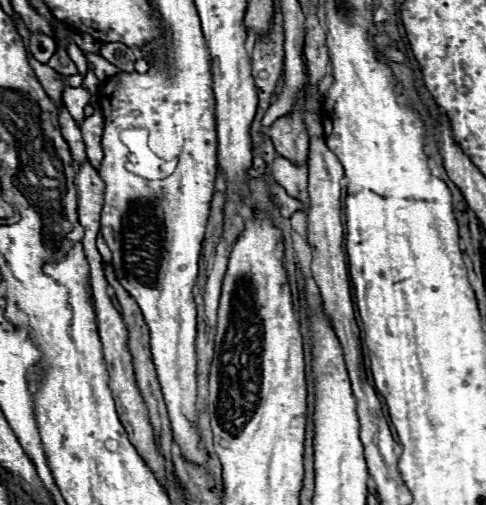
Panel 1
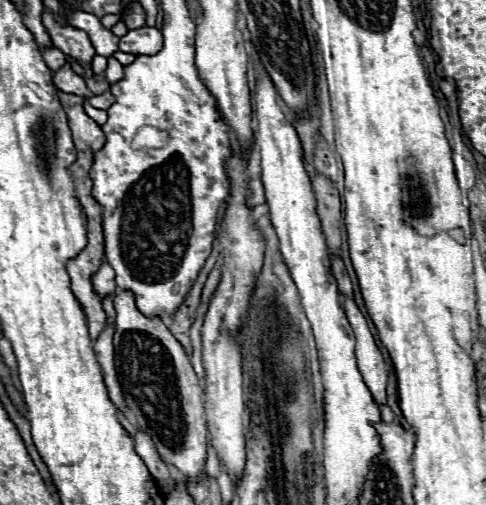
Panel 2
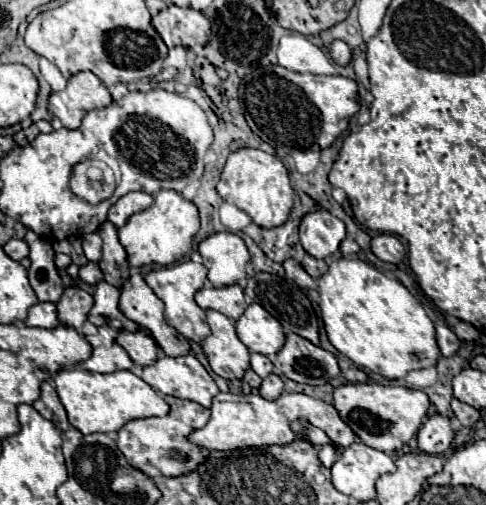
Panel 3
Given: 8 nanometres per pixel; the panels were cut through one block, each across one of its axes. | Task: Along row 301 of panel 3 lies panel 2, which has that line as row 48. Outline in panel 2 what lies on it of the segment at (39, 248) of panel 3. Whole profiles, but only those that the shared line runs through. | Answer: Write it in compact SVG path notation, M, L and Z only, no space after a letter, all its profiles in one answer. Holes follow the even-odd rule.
M56 46L40 48L40 52L42 52L42 56L44 56L44 60L46 60L46 64L48 64L50 70L58 70L58 68L62 68L66 64L66 56Z

